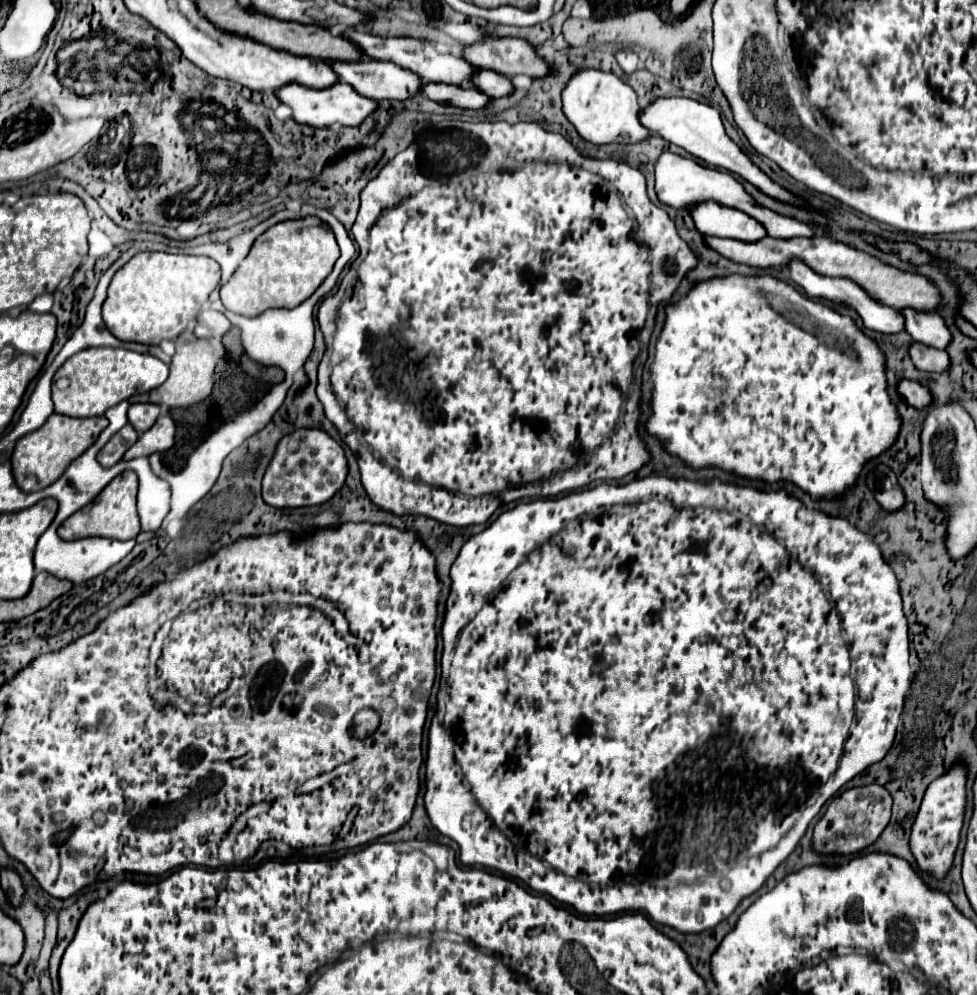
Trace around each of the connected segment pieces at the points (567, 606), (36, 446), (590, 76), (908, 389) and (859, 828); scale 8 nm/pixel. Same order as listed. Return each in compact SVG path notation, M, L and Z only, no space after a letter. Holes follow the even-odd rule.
M647 477L647 479L631 481L631 483L619 485L619 487L617 485L597 485L593 489L575 491L575 493L569 493L569 495L557 497L557 499L537 499L537 501L529 501L529 503L519 503L513 509L503 511L485 531L473 535L463 545L459 557L455 559L455 563L451 567L451 581L453 581L453 585L451 585L451 593L447 599L447 613L445 613L443 629L440 631L443 639L441 683L447 681L449 699L457 709L457 729L455 729L453 736L450 729L448 733L448 727L444 724L445 705L437 705L428 733L429 745L425 760L425 775L427 775L425 809L427 809L427 815L429 815L431 823L439 829L439 833L443 833L445 837L459 843L459 849L461 849L459 859L463 865L467 865L467 867L469 865L483 865L483 867L503 871L509 877L521 879L533 891L547 893L553 899L557 899L559 903L571 905L573 909L577 909L583 915L615 915L615 913L623 913L623 911L639 911L639 913L647 913L653 921L665 923L665 925L675 927L677 931L683 931L683 933L701 933L705 929L713 929L717 923L727 919L745 897L755 893L765 883L765 879L779 867L779 863L783 863L791 855L791 851L795 849L799 839L805 835L809 823L821 811L821 807L849 779L853 779L855 775L865 771L869 765L881 761L887 755L887 751L895 739L895 729L899 725L903 703L905 703L905 697L907 697L907 691L911 685L909 626L905 615L903 615L903 609L901 609L901 593L899 593L895 573L891 571L891 567L881 557L879 547L869 537L865 537L865 533L861 533L853 525L849 525L849 521L837 519L837 517L827 517L827 515L817 513L817 511L809 511L803 507L801 501L789 497L785 491L761 493L757 489L751 489L751 487L737 487L737 485L727 485L721 481L711 481L709 485L705 485L705 483L685 481L685 479L675 481L675 479L667 479L667 477ZM851 669L853 669L855 679L851 679ZM853 719L857 719L857 725L851 729ZM759 821L763 823L763 849L759 855L751 855L749 845L755 841ZM697 871L701 871L703 873L701 877L705 877L705 879L697 879ZM627 883L633 883L633 885L639 883L639 889L621 889Z
M53 413L47 423L21 437L15 445L15 451L11 455L11 463L13 463L13 477L15 483L25 491L25 493L33 493L33 491L41 491L45 489L49 483L57 481L63 471L69 467L69 463L73 459L77 459L79 455L83 455L99 437L99 433L107 427L107 419L105 417L91 417L91 419L73 419L67 415L59 415Z
M583 69L571 77L563 89L563 113L579 131L579 135L591 143L641 143L649 137L649 131L641 125L639 113L643 105L637 93L613 73L599 69Z
M901 381L899 383L899 393L905 397L905 401L917 409L923 409L933 403L933 393L927 385L917 383L917 381Z
M865 785L835 797L813 829L811 849L819 855L851 855L873 845L891 819L891 793L881 785Z

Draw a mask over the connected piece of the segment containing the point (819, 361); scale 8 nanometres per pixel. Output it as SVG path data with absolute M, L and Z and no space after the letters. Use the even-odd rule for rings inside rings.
M727 275L711 277L695 283L683 299L665 307L665 327L659 333L655 345L655 361L651 365L651 417L645 423L649 435L657 437L669 455L675 455L691 469L717 467L735 473L745 479L759 479L763 483L791 481L801 491L809 493L813 501L835 501L845 495L849 487L857 483L861 469L875 457L889 451L901 433L901 415L887 393L887 357L879 349L877 341L865 335L855 319L839 315L823 301L813 301L801 295L793 285L775 279L773 275ZM827 337L843 337L843 349L829 347Z

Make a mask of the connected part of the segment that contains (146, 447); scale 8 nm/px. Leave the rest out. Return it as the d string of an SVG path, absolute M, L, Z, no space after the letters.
M161 415L151 429L147 429L137 443L125 453L123 461L131 461L137 457L149 457L157 451L167 451L175 441L175 421L169 415Z

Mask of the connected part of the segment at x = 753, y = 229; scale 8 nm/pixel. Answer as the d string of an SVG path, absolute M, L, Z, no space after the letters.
M715 201L699 203L689 213L691 213L697 229L711 237L759 241L767 235L765 227L759 221L753 221L753 217L749 217L747 213L723 207Z

